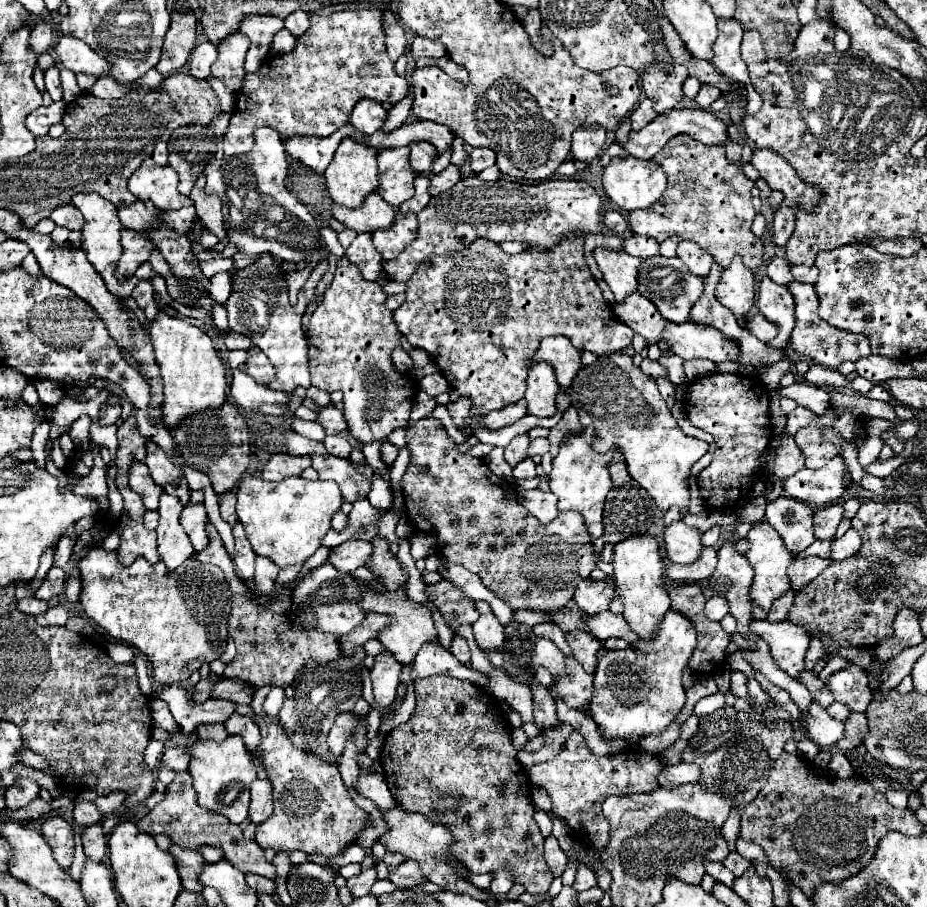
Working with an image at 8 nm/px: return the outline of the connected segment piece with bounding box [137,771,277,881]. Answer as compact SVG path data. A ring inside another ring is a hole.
M177 773L173 783L168 785L165 798L157 804L153 811L149 811L137 825L141 831L147 831L151 835L164 834L173 839L175 845L181 845L185 849L199 849L201 845L213 845L223 851L223 857L233 863L243 873L257 873L263 875L271 881L277 879L275 865L269 863L263 855L263 849L259 847L257 841L247 839L241 831L239 825L229 823L223 815L217 815L215 811L205 811L205 807L199 807L195 803L195 791L193 791L193 777L185 773ZM169 811L169 813L167 813Z

